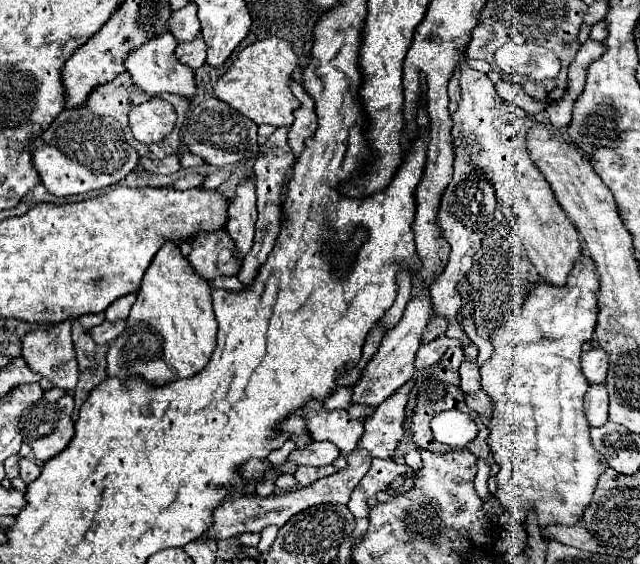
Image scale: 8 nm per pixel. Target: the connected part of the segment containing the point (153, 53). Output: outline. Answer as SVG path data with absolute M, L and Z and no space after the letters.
M169 31L155 35L153 39L145 41L143 45L139 45L137 49L133 49L127 57L125 57L125 69L131 75L131 81L141 87L145 93L149 95L157 95L157 93L175 93L175 95L183 95L183 97L191 97L195 93L195 81L193 81L193 71L189 71L189 67L185 67L183 63L177 61L175 57L175 47L177 41L173 39L173 35L169 35Z

